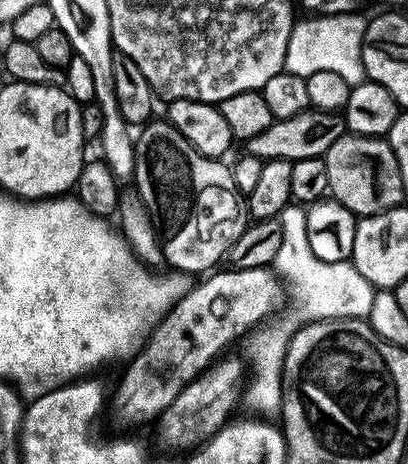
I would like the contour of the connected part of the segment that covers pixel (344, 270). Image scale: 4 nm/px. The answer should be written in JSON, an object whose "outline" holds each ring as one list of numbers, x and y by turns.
{"outline":[[288,203,280,211,277,220,281,223,283,238,273,262,273,269,286,284,287,281,291,284,291,317,295,322,264,324,250,334,251,365,255,368,255,374,252,377,250,374,246,382,245,401,247,397,248,403,259,415,278,414,283,408,283,361,287,357,287,342,297,328,296,323,328,321,338,317,366,319,377,292,375,286,368,283,365,275,361,275,361,271,357,271,350,260,325,263,325,259,317,259,317,255,313,255,313,247,309,247,307,211,302,204]]}

